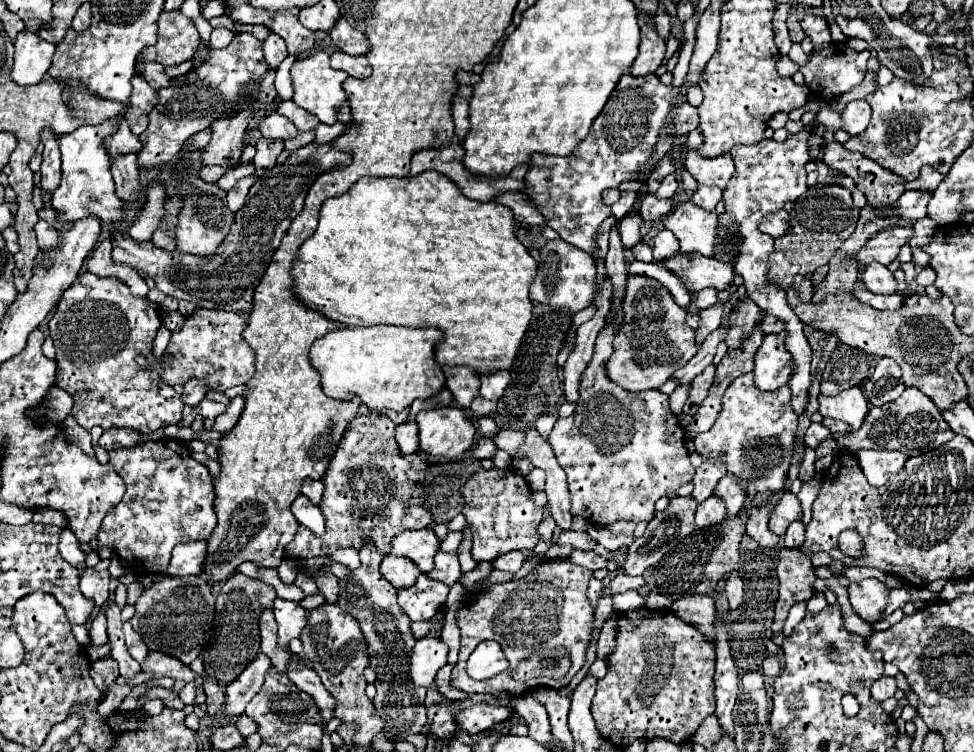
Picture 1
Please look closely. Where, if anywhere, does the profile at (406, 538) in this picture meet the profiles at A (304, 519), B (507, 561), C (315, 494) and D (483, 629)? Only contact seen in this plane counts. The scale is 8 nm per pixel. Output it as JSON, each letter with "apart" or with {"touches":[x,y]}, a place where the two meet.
{"A":"apart","B":"apart","C":"apart","D":"apart"}

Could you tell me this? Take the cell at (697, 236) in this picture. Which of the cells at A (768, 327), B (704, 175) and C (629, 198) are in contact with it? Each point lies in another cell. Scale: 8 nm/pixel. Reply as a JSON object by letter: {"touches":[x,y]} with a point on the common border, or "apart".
{"A":"apart","B":"apart","C":"apart"}

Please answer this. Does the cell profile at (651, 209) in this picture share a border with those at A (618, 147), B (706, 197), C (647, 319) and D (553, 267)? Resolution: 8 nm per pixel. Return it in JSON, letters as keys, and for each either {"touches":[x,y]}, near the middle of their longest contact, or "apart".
{"A":"apart","B":"apart","C":"apart","D":"apart"}

